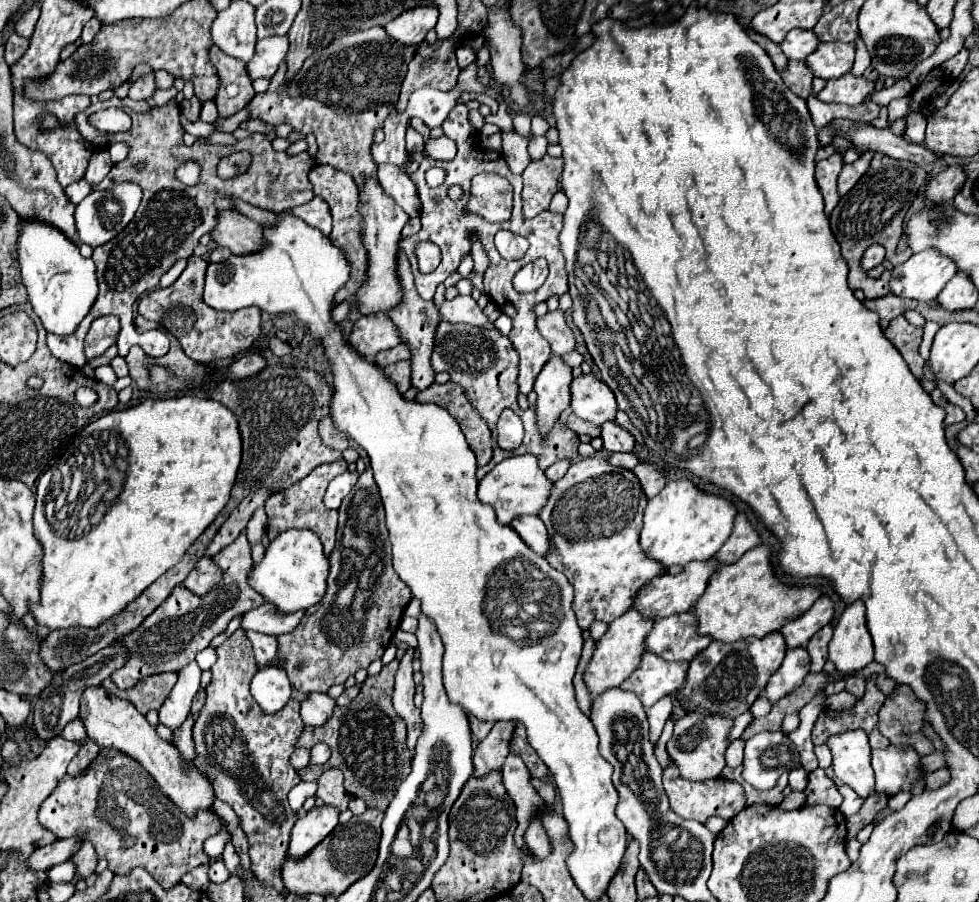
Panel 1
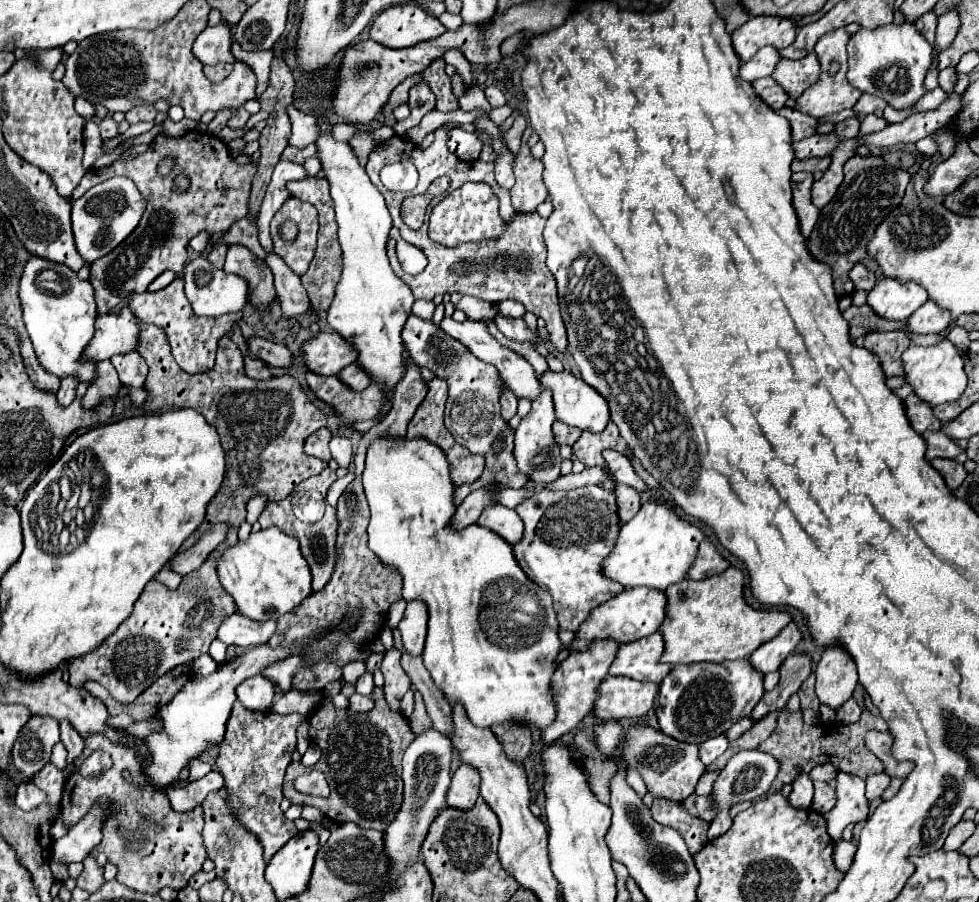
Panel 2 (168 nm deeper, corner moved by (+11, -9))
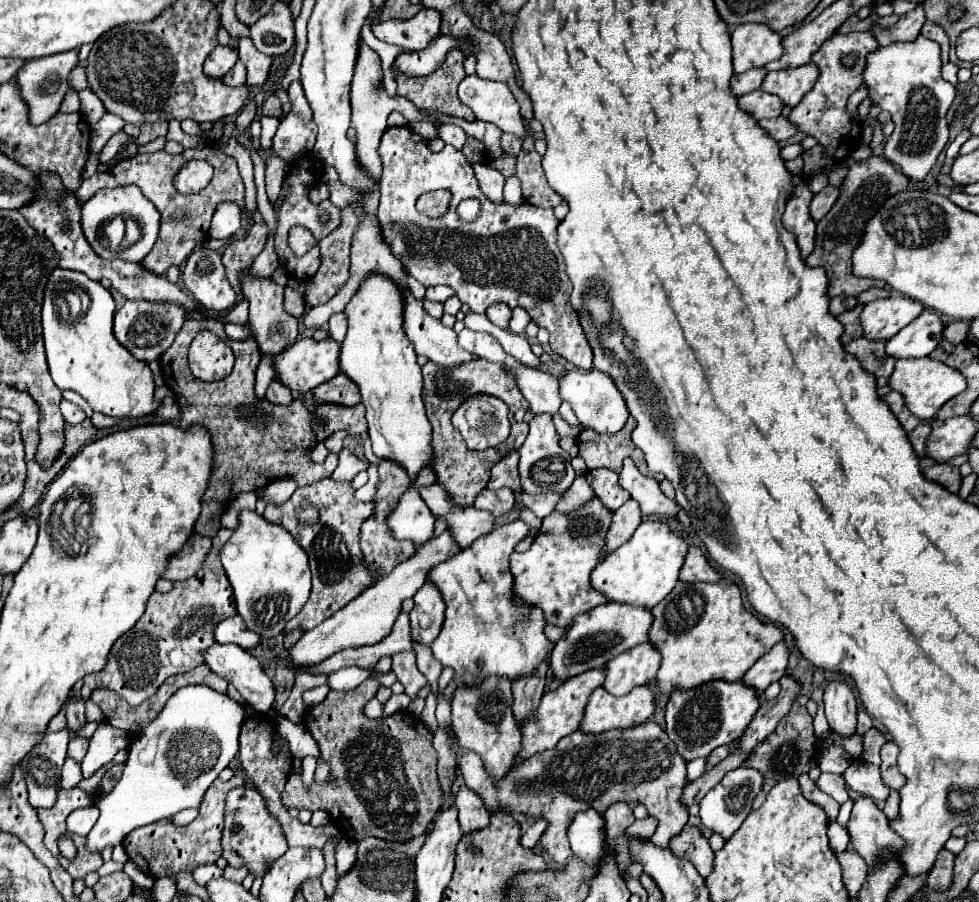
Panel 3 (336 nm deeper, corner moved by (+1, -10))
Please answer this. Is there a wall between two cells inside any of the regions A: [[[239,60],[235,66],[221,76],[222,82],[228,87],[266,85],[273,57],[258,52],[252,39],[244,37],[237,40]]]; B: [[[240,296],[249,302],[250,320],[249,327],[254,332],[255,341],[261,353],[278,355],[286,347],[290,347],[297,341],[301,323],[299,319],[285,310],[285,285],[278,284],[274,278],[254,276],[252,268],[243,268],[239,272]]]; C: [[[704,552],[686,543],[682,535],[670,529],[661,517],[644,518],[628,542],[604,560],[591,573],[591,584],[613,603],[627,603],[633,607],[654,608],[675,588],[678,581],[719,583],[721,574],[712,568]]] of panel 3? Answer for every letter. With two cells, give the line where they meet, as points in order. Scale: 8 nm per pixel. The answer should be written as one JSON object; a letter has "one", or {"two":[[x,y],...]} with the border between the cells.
{"A":{"two":[[239,58],[246,70],[246,85]]},"B":"one","C":{"two":[[689,546],[685,559],[679,569],[679,580]]}}

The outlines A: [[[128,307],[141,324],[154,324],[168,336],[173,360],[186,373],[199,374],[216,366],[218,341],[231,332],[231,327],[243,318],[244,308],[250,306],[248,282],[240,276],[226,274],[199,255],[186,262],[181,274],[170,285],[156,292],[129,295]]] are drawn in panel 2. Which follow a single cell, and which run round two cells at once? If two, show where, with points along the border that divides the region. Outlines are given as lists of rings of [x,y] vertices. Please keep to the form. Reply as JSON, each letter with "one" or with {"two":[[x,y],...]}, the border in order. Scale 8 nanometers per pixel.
{"A":{"two":[[180,275],[183,281],[185,297],[196,314],[216,316],[228,312],[240,312]]}}

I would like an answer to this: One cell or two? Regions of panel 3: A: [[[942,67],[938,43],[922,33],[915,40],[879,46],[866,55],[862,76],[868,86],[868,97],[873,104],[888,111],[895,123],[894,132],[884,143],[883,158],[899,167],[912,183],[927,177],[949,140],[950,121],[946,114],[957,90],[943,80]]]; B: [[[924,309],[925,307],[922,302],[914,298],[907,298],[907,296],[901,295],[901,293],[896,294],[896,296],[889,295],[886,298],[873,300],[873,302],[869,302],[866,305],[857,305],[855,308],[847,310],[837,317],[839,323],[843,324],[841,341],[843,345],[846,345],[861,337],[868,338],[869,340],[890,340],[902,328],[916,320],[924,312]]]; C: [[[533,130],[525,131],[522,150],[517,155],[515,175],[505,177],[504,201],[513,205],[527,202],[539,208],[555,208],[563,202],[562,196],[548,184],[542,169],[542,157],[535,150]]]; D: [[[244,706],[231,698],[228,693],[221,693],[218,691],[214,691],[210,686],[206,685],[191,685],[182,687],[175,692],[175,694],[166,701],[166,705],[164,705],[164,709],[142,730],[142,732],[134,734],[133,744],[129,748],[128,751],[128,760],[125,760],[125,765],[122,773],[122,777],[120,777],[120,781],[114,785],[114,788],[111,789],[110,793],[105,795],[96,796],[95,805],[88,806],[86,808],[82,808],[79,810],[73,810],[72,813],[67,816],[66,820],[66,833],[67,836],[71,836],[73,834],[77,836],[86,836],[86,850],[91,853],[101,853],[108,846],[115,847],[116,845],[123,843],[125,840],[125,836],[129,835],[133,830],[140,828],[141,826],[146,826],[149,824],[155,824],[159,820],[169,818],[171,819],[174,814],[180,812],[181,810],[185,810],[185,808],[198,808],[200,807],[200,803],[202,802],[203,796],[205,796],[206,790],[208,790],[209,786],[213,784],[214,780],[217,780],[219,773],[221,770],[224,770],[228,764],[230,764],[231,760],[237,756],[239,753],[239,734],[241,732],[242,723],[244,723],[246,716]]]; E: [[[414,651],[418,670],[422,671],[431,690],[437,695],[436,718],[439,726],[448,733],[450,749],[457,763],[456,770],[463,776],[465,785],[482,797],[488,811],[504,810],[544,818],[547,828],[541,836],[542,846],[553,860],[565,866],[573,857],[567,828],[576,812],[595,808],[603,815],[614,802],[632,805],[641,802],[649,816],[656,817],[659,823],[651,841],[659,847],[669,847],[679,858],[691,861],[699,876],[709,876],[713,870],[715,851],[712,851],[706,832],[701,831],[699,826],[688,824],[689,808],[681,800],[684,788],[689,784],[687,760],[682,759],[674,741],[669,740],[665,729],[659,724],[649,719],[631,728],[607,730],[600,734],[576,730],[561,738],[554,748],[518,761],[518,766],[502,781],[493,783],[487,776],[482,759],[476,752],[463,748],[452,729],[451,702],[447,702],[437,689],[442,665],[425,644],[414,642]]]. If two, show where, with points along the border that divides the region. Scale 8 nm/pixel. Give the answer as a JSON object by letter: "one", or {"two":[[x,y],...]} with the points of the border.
{"A":"one","B":{"two":[[864,305],[859,320],[865,336]]},"C":{"two":[[515,174],[520,184],[521,196],[525,201]]},"D":{"two":[[95,804],[98,810],[98,817],[86,836]]},"E":{"two":[[687,823],[668,841],[669,846]]}}

